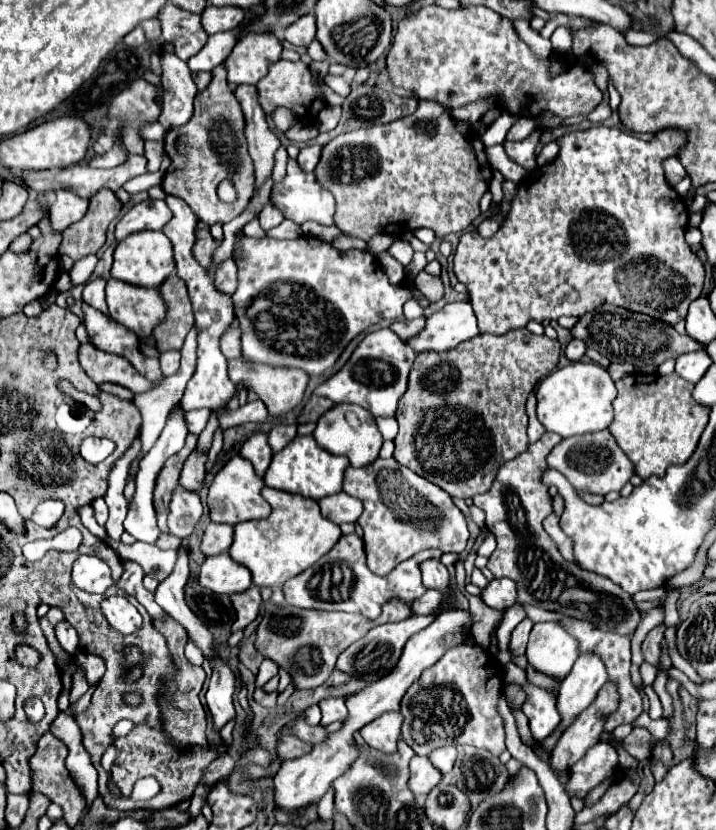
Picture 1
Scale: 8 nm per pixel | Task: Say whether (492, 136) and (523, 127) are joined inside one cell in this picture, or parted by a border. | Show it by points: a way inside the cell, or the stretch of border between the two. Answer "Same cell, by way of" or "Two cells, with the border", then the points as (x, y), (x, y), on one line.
Two cells, with the border (506, 140), (506, 136), (509, 132), (509, 129), (511, 129), (511, 127), (517, 121), (519, 121), (519, 119), (522, 119), (523, 117)

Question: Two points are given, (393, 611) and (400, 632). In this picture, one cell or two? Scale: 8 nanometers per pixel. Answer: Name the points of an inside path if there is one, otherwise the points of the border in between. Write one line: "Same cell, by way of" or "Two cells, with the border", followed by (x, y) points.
Two cells, with the border (336, 670), (335, 665), (339, 655), (349, 645), (367, 635), (371, 629), (379, 625), (399, 622), (412, 616)

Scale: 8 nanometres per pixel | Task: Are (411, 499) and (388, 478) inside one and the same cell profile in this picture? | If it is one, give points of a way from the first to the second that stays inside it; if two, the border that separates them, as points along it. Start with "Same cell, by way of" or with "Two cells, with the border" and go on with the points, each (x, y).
Same cell, by way of (400, 489)

